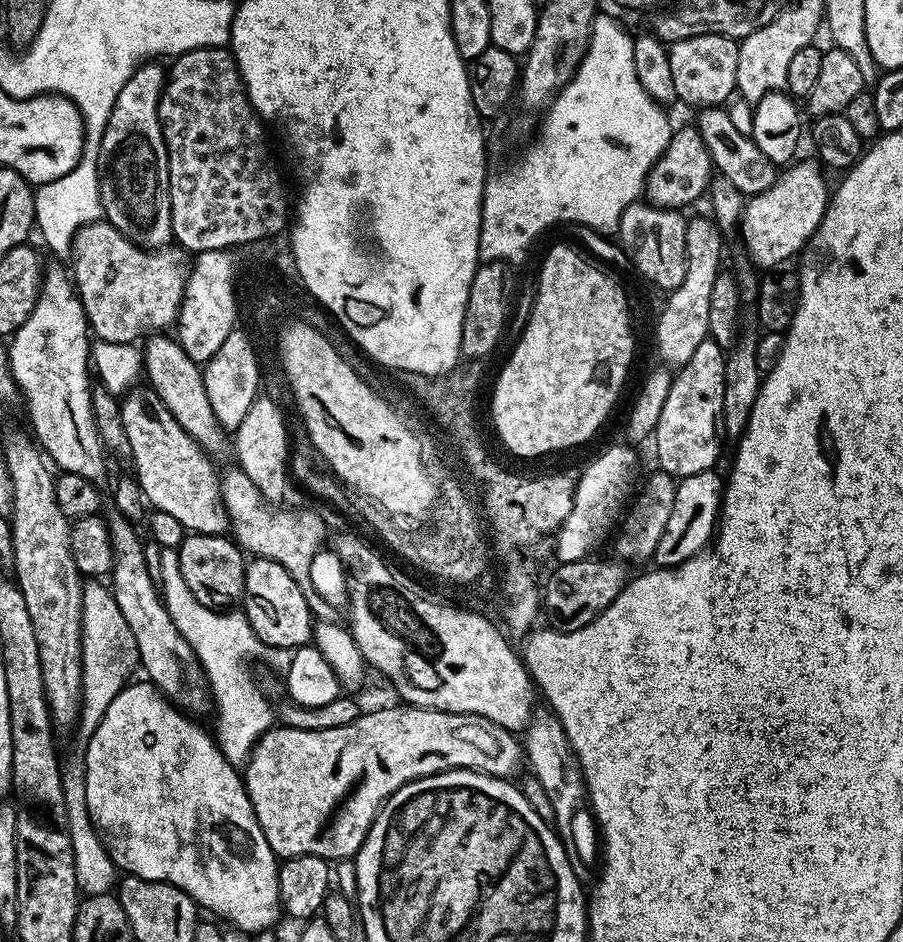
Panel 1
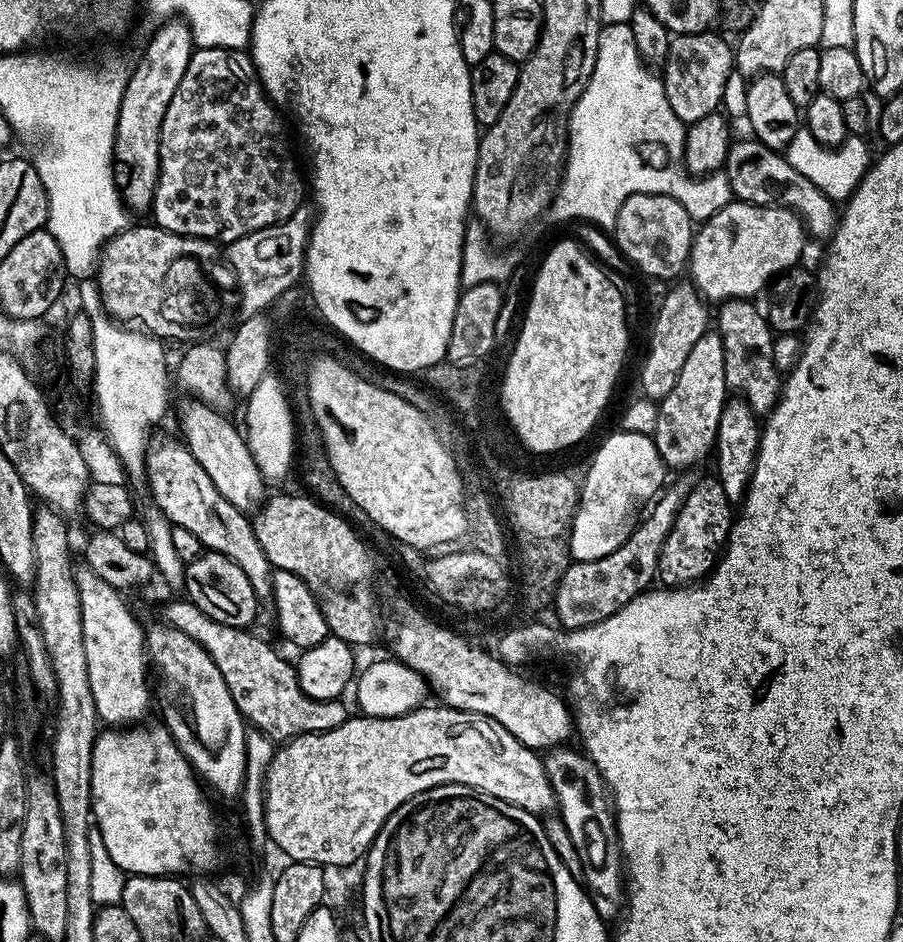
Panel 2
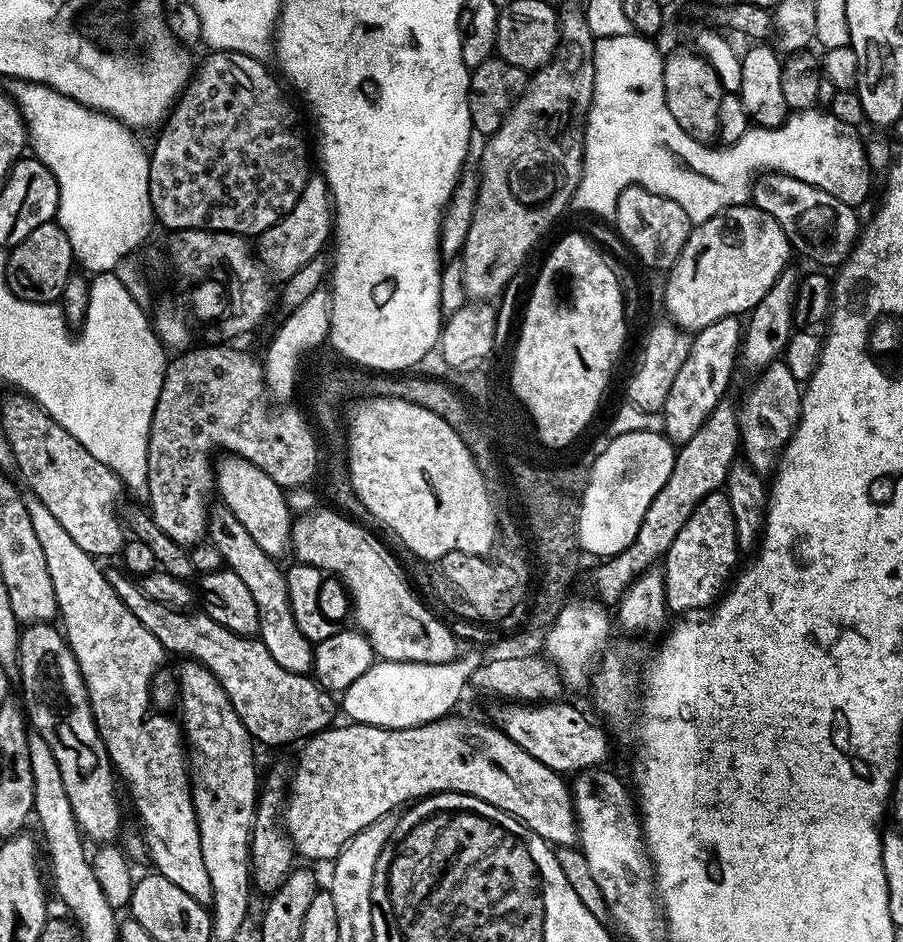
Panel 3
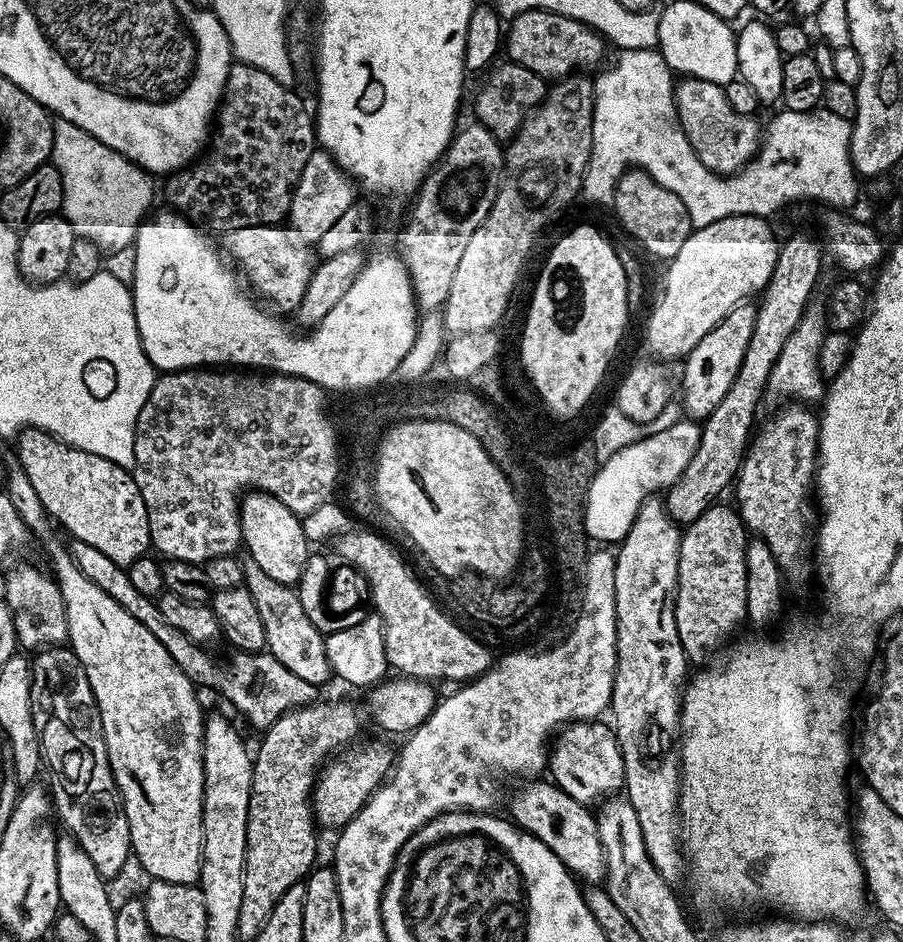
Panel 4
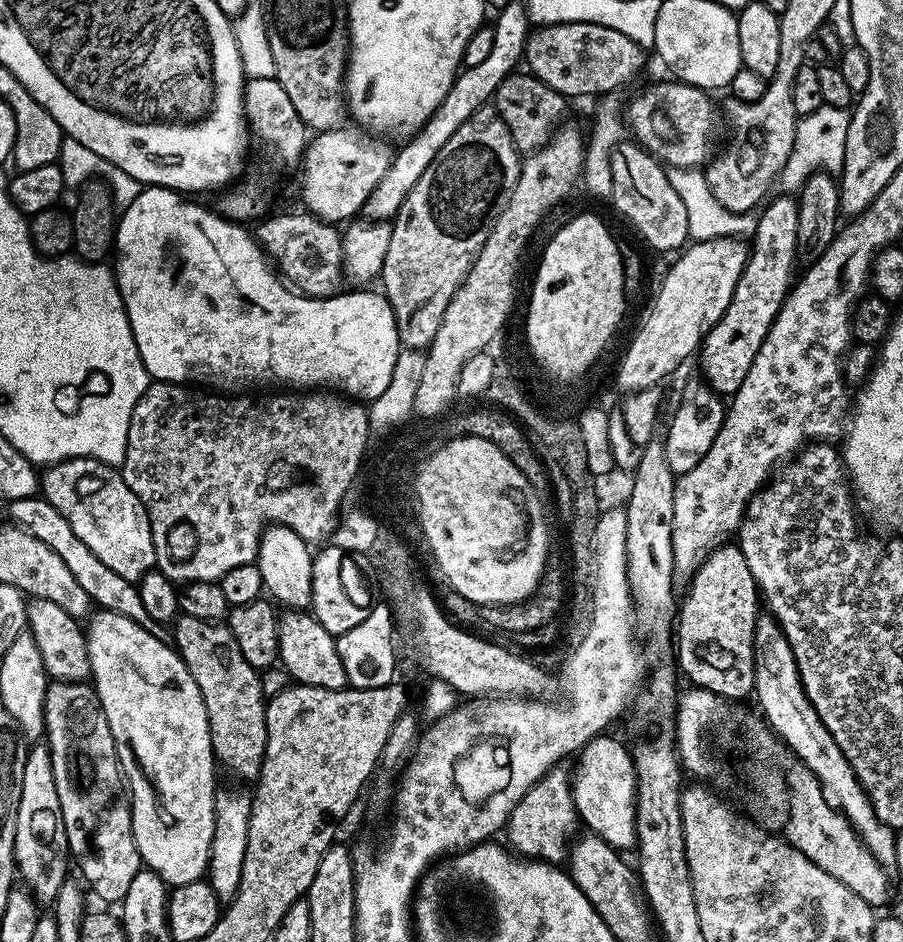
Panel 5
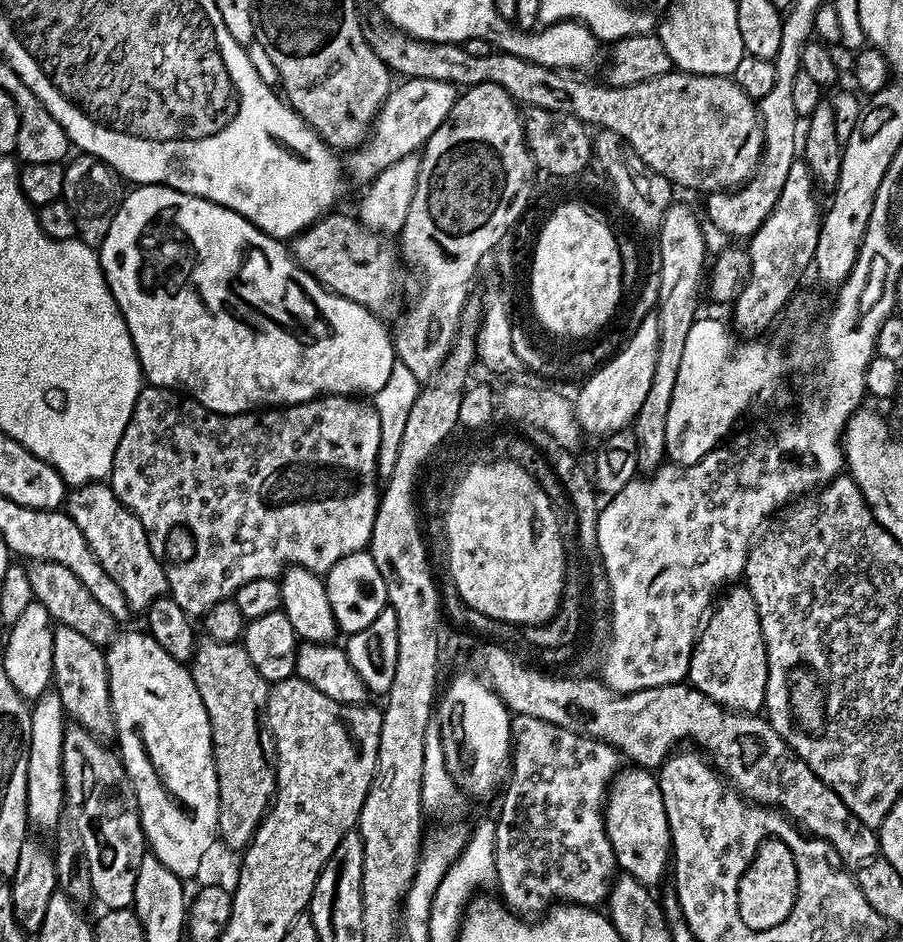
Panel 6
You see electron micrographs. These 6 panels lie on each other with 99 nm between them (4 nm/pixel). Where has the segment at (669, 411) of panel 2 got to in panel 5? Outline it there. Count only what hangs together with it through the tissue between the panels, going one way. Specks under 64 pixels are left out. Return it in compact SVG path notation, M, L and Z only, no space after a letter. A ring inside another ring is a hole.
M780 194L777 200L771 200L759 213L756 232L750 237L748 261L738 278L738 286L734 286L730 306L726 306L722 318L704 335L704 342L698 349L703 379L713 392L724 398L731 398L738 386L742 386L746 374L750 374L750 366L754 358L758 358L758 350L762 350L762 342L766 342L766 334L794 283L792 267L798 261L796 202L788 194Z

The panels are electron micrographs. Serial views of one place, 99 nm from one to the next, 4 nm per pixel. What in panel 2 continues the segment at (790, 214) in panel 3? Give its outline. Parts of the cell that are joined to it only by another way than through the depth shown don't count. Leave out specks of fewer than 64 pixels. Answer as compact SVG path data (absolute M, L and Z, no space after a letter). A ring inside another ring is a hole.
M755 138L737 139L728 149L726 175L732 195L737 201L745 204L763 204L777 208L789 208L801 220L809 237L817 236L821 242L827 241L835 232L838 223L837 205L810 178L798 174L794 166L790 166L787 155L777 149L768 148Z

